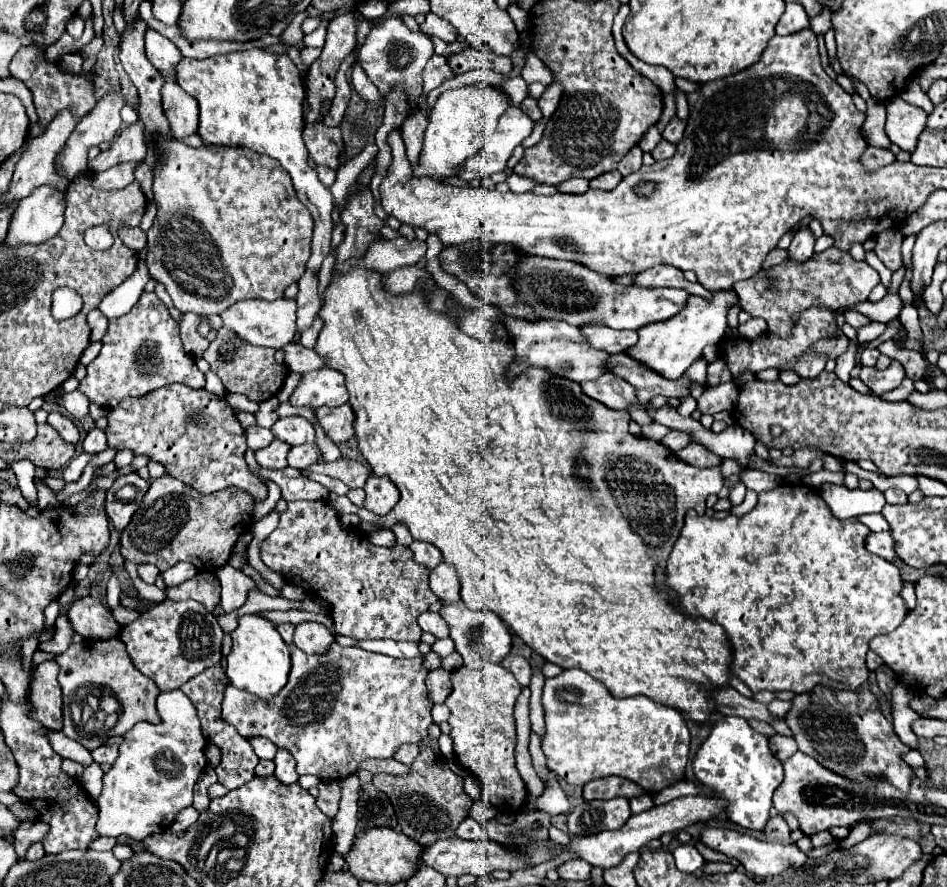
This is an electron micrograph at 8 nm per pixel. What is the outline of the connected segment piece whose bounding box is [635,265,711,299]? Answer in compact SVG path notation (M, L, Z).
M657 265L657 267L651 267L643 273L639 273L635 283L641 287L681 287L690 294L711 299L710 291L703 286L696 286L695 283L687 281L681 269L669 267L669 265Z

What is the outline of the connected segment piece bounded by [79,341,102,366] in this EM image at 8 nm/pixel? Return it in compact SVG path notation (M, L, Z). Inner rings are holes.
M101 341L91 342L83 352L79 363L84 366L87 366L98 355L101 347Z

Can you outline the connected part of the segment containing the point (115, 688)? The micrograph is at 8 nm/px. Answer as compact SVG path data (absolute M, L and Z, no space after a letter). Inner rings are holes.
M115 637L107 641L73 643L65 653L57 655L55 661L61 667L59 683L63 689L63 733L89 751L101 747L109 737L125 735L125 731L129 731L139 721L159 723L155 699L161 691L157 691L153 679L141 675L141 671L135 669L121 639ZM103 689L109 689L111 695L117 699L117 711L111 715L101 709L89 713L89 697L93 695L99 699Z

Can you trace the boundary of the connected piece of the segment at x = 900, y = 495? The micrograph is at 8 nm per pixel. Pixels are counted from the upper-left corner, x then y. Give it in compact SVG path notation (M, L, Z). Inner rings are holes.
M887 489L887 491L885 491L885 499L887 499L887 503L891 503L891 505L909 503L907 493L903 493L903 491L899 491L899 489Z

